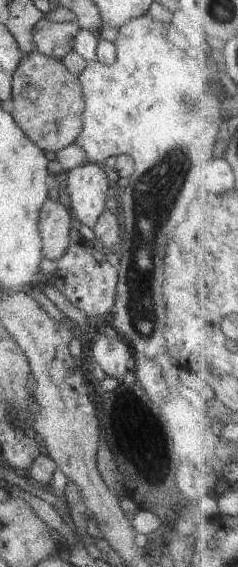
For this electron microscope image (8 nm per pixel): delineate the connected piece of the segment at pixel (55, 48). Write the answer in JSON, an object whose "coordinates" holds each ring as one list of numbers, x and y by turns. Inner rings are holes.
{"coordinates":[[43,18,33,27,33,38,37,51,54,59,62,59,72,50,73,39,80,26,73,20,67,23,54,23]]}

